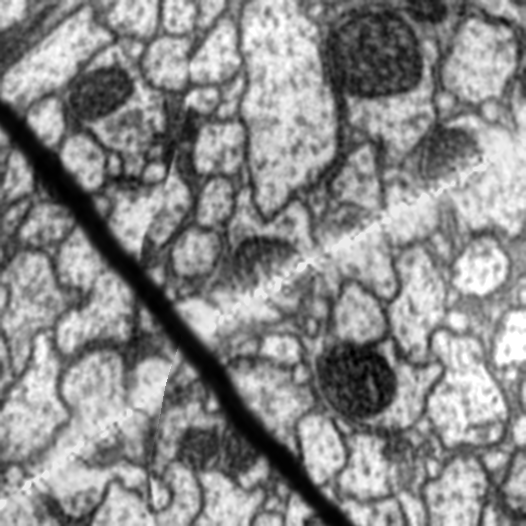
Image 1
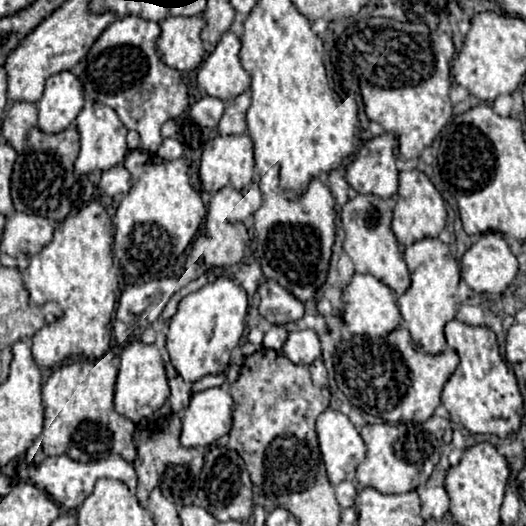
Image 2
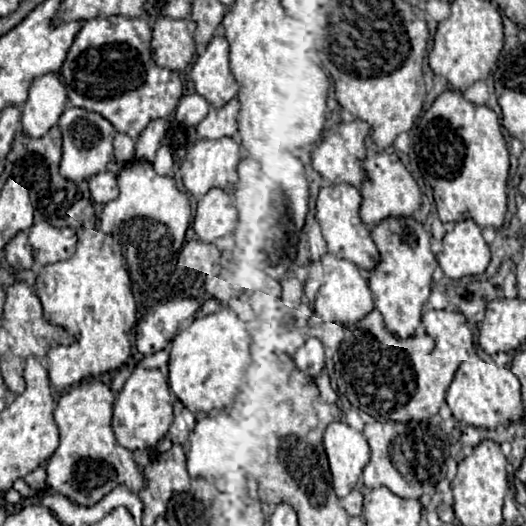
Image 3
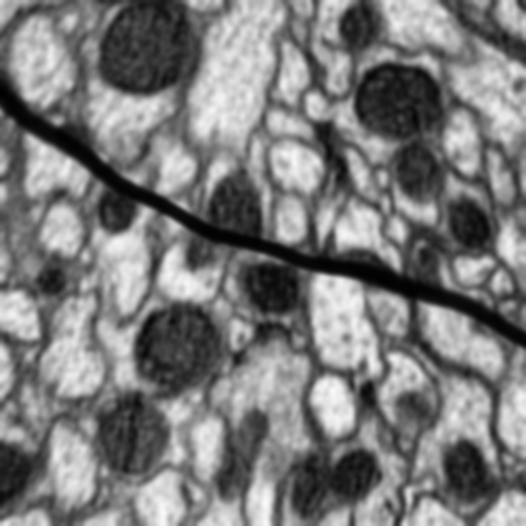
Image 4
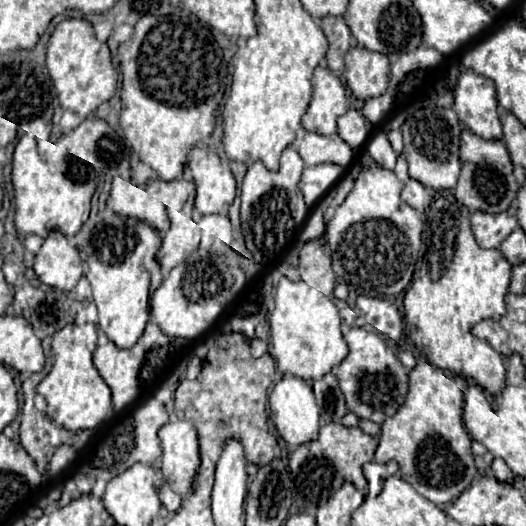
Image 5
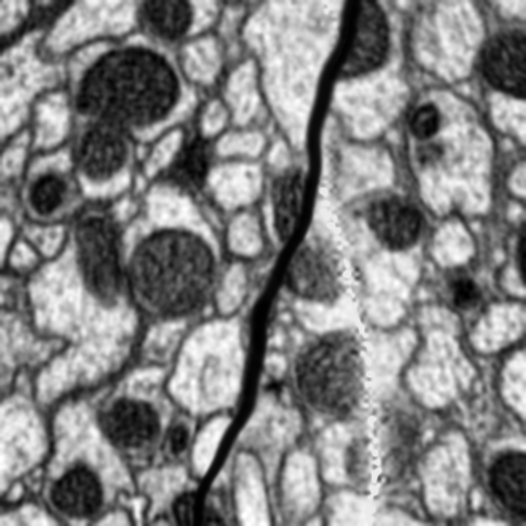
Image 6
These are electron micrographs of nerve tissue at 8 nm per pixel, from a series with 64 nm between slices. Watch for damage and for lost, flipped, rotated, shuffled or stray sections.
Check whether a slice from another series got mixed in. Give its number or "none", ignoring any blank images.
none

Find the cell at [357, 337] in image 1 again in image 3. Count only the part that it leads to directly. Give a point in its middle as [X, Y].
[338, 292]

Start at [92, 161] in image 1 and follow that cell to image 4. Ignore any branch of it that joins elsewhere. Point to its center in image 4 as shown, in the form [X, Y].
[415, 178]

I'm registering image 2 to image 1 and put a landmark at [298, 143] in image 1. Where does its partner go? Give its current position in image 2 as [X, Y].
[321, 136]

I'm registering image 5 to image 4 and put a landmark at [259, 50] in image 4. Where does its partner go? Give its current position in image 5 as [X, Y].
[291, 75]

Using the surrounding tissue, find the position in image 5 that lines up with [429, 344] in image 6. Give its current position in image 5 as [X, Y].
[87, 361]

